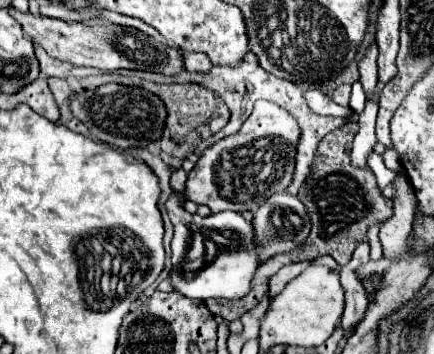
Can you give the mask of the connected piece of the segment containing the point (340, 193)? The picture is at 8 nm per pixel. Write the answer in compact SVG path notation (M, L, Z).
M347 121L347 125L331 131L319 143L317 157L313 161L311 173L309 173L305 185L299 191L299 199L307 207L307 213L309 213L311 223L313 223L311 235L305 239L305 243L301 247L297 247L295 251L275 255L267 263L263 263L259 267L259 271L255 273L253 289L245 299L239 299L239 301L209 299L209 301L205 301L207 309L213 315L221 315L227 321L239 319L243 313L253 309L263 299L263 295L269 291L269 279L283 265L297 263L297 261L311 261L311 259L317 259L317 257L323 257L323 255L335 255L335 261L339 265L347 265L353 251L355 251L357 241L359 243L367 241L367 229L373 223L387 221L393 215L393 201L389 201L381 195L381 191L377 187L377 181L375 181L375 175L369 169L355 167L349 159L351 141L353 141L357 131L359 131L359 125L355 121Z

